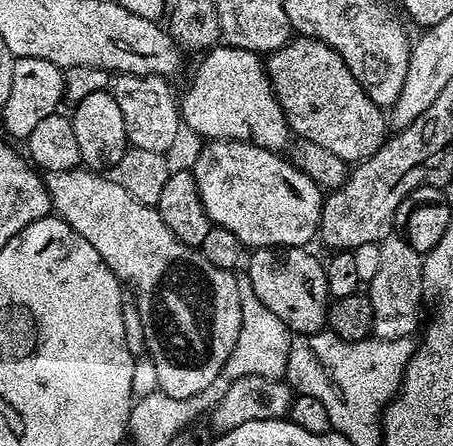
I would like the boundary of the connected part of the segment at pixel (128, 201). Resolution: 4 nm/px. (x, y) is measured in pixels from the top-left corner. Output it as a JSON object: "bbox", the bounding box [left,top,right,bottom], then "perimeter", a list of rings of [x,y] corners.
{"bbox":[45,169,242,398],"perimeter":[[[90,169],[48,174],[45,182],[54,214],[66,221],[71,230],[85,237],[85,241],[101,253],[112,273],[135,290],[139,323],[147,338],[145,351],[157,367],[158,390],[175,398],[198,395],[221,373],[242,329],[242,299],[237,278],[232,272],[217,269],[217,265],[205,261],[202,250],[181,242],[155,207],[138,203],[114,178],[107,178],[111,177]]]}

